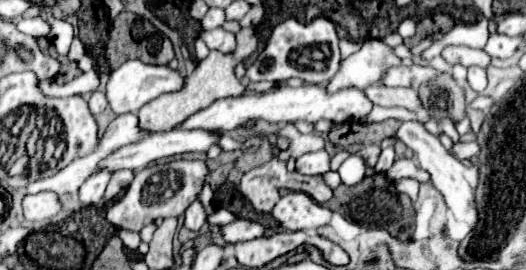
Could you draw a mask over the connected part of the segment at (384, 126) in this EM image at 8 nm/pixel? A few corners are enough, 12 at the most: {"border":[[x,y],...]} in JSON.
{"border":[[396,119],[340,123],[328,137],[338,147],[380,143],[396,133]]}

